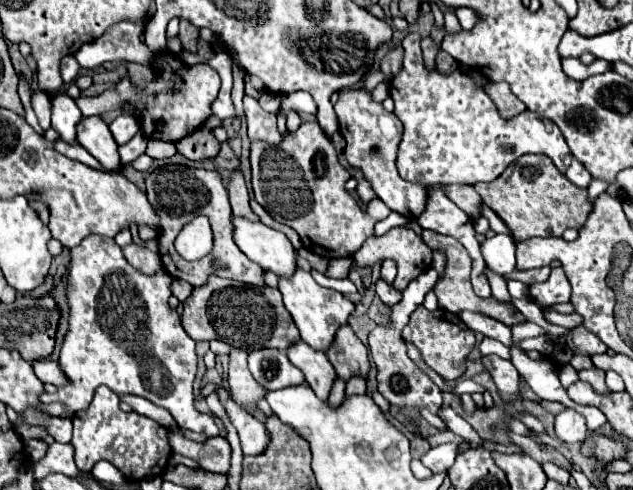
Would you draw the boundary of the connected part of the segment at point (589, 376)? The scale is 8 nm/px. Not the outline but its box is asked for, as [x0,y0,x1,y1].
[579,367,609,393]

